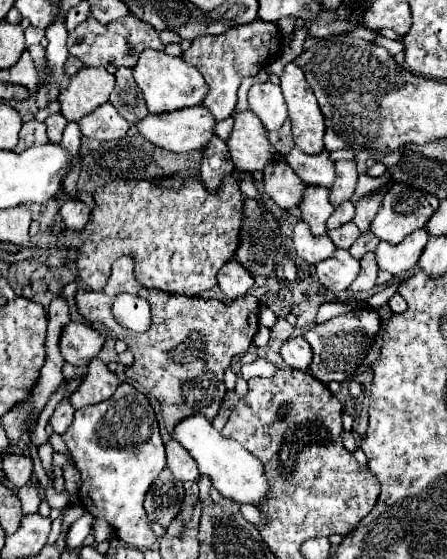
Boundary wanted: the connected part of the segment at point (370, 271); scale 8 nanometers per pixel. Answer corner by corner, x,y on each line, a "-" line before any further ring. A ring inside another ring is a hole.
365,253
361,257
361,271
359,271
357,279
349,285
349,291
351,293
365,293
365,291
373,289
377,273
379,273
379,267
377,267
377,261
375,261
375,255

